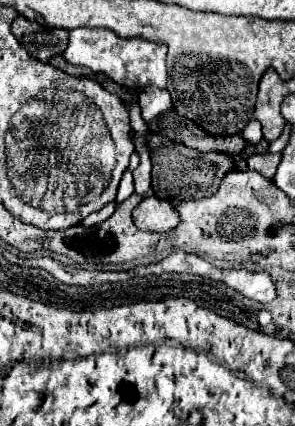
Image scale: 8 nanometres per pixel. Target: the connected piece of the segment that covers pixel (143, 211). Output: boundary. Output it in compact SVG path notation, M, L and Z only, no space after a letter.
M154 195L144 197L132 211L134 225L142 231L152 231L152 233L164 233L170 231L178 225L178 215L172 209L168 201L162 201Z

